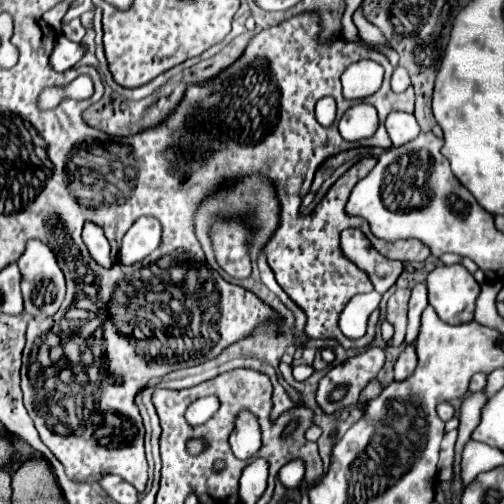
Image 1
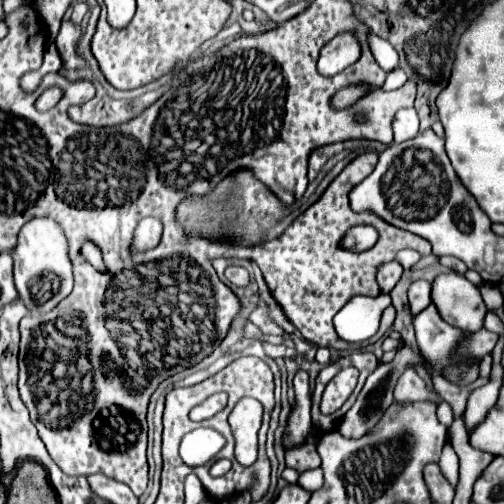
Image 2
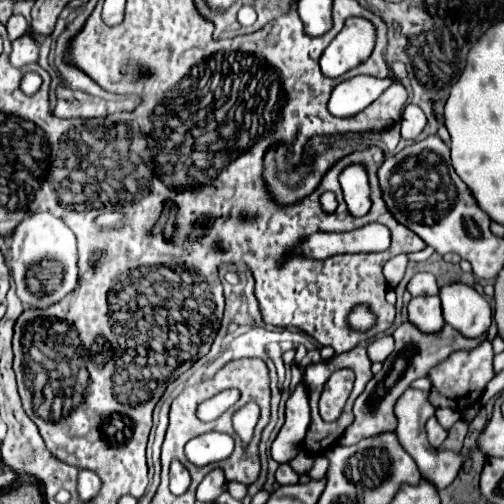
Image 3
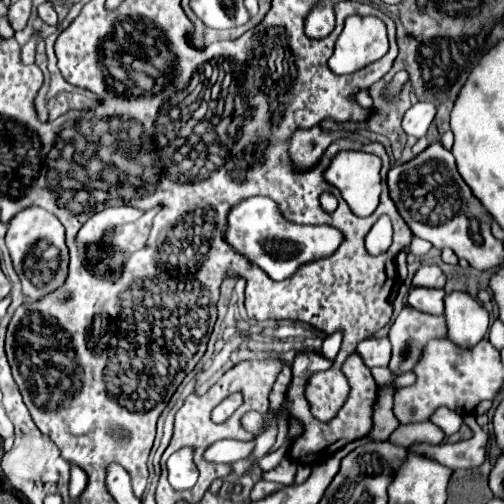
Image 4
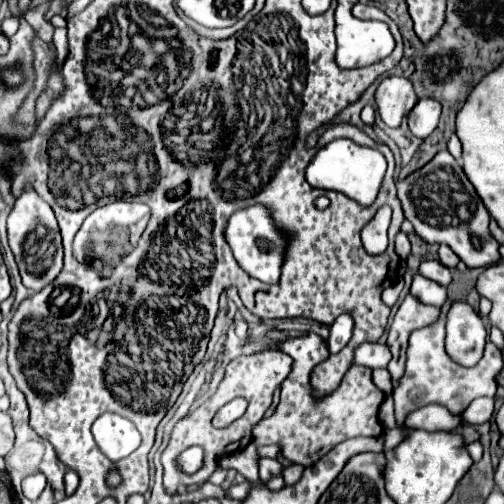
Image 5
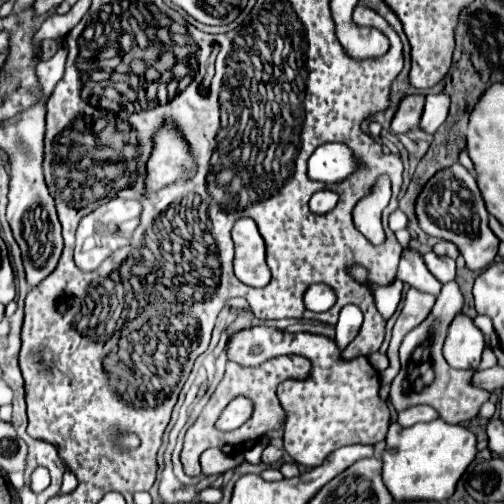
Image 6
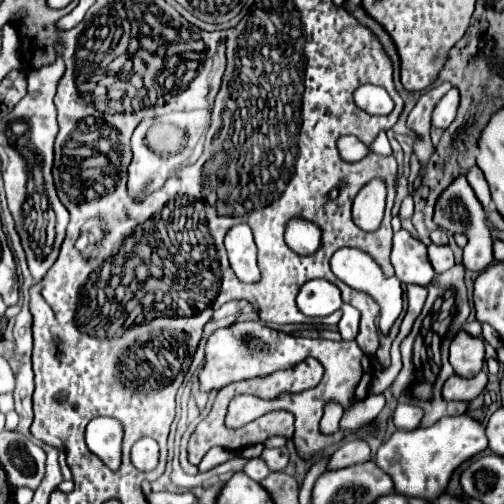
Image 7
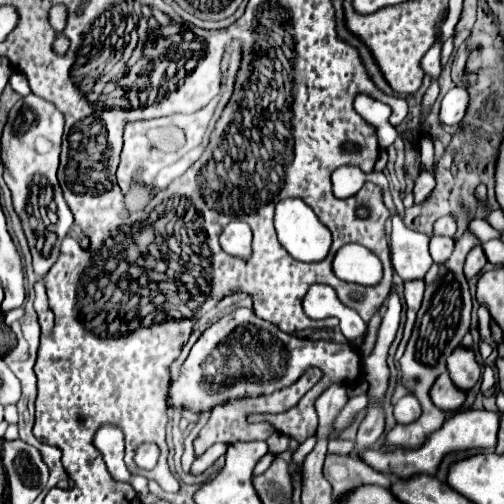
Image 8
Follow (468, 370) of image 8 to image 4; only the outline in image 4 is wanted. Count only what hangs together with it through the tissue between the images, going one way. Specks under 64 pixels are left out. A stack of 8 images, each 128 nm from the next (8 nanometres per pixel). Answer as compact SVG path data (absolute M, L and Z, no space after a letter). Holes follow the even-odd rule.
M452 292L444 302L448 340L458 348L474 348L488 332L488 312L466 292Z

